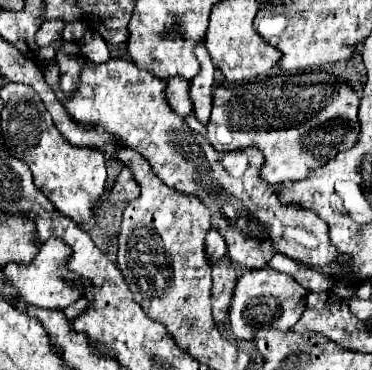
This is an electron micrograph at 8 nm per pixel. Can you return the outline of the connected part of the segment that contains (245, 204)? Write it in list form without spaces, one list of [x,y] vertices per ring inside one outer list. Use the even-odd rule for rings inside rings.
[[[111,58],[103,64],[85,62],[75,92],[65,96],[59,88],[57,62],[47,62],[41,70],[47,84],[77,122],[99,126],[117,136],[129,148],[145,156],[167,186],[195,194],[211,210],[211,226],[225,238],[233,262],[245,268],[263,268],[277,252],[309,266],[347,262],[329,242],[327,224],[317,214],[301,210],[299,206],[285,208],[279,204],[275,196],[279,186],[267,184],[259,176],[263,154],[257,148],[243,148],[229,154],[217,152],[169,108],[165,100],[165,80],[123,58]]]

